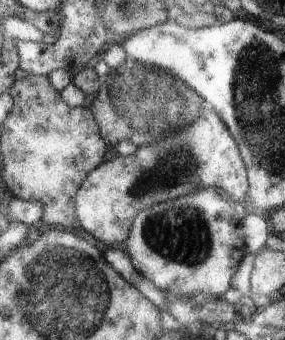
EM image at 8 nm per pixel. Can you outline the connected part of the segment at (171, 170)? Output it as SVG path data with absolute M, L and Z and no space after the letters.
M205 102L202 108L200 116L184 130L140 146L136 154L114 156L91 172L77 194L77 215L83 230L104 245L123 247L135 218L144 209L204 188L218 190L242 207L249 180L239 144L212 105Z

